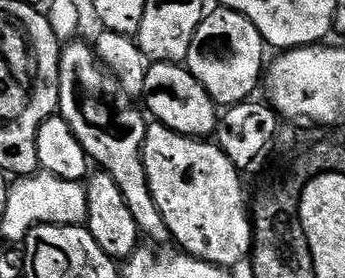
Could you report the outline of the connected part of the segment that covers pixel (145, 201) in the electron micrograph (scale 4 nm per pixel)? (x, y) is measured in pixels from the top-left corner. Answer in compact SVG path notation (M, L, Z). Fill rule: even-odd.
M75 39L62 46L59 54L59 108L58 116L69 123L69 131L77 135L77 143L87 152L88 158L95 161L100 170L108 173L117 183L125 204L144 238L156 246L163 247L171 241L171 232L165 223L165 215L157 211L153 203L153 191L149 191L149 179L145 175L143 144L147 138L148 118L131 106L129 98L123 94L124 86L115 80L100 63L94 48L82 39Z

